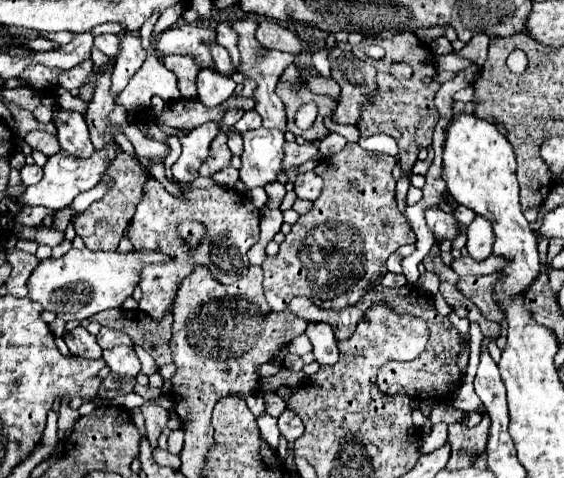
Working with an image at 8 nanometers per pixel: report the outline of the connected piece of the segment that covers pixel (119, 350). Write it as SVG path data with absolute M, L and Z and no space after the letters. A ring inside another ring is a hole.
M116 346L116 348L104 350L102 360L116 374L122 374L122 376L138 376L140 374L140 360L130 346Z

